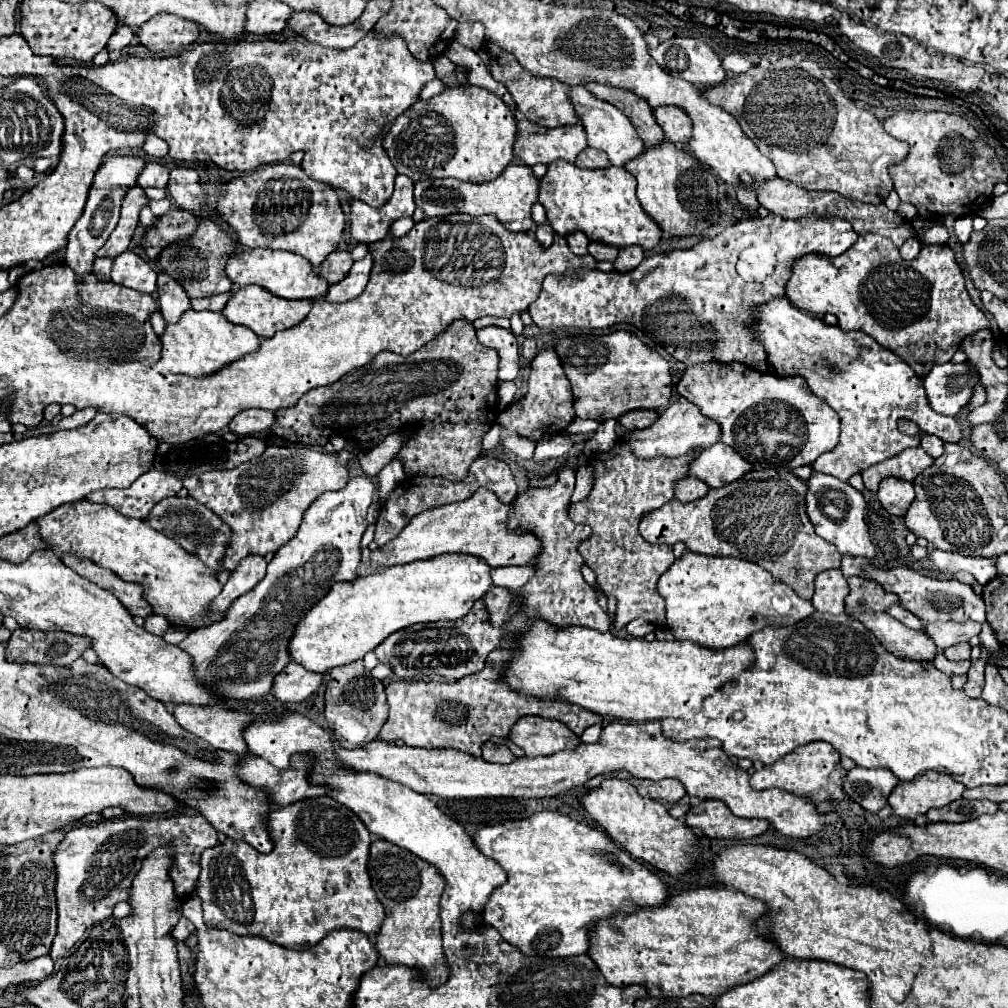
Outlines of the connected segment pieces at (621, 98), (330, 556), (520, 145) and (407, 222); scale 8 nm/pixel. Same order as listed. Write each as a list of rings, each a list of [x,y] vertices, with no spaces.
[[[586,83],[584,87],[598,99],[618,107],[632,121],[638,135],[644,139],[646,147],[654,147],[666,141],[662,129],[654,121],[650,105],[644,103],[644,99],[638,99],[638,95],[634,95],[632,91],[622,91],[620,87],[606,87],[598,83]]]
[[[412,431],[390,433],[376,449],[358,453],[364,477],[350,479],[340,491],[324,493],[306,509],[296,535],[280,547],[268,563],[266,577],[228,609],[226,619],[188,633],[180,647],[192,655],[194,669],[208,687],[230,699],[262,699],[270,693],[274,677],[290,663],[288,641],[296,623],[338,581],[354,581],[360,565],[360,539],[368,527],[366,511],[374,499],[374,477],[392,461]]]
[[[528,119],[518,121],[514,155],[530,167],[536,163],[550,165],[558,159],[574,163],[586,147],[586,131],[582,125],[548,128],[530,123]]]
[[[402,217],[402,219],[398,219],[398,221],[394,221],[394,223],[390,225],[390,235],[392,235],[394,239],[400,239],[400,235],[406,235],[406,233],[412,229],[412,225],[414,225],[412,217]]]

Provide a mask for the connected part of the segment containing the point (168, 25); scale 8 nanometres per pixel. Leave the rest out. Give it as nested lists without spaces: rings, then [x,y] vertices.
[[[156,15],[136,29],[136,35],[144,47],[156,53],[164,53],[168,49],[180,49],[196,43],[200,35],[200,27],[176,15]]]

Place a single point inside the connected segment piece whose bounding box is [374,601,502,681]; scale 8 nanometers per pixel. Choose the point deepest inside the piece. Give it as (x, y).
(450, 650)

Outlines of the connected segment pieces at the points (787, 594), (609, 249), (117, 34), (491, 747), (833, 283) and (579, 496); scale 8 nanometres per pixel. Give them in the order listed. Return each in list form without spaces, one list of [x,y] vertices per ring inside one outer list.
[[[686,551],[658,581],[658,593],[666,599],[666,627],[668,631],[684,641],[694,641],[710,649],[726,649],[744,643],[754,631],[762,631],[764,623],[772,627],[794,625],[814,613],[810,601],[800,599],[794,589],[786,583],[776,581],[766,569],[750,561],[740,561],[734,557],[706,557],[700,553]]]
[[[592,241],[588,245],[588,253],[596,259],[596,261],[614,261],[618,255],[618,249],[612,245],[604,245],[604,243],[596,243]]]
[[[118,27],[118,29],[114,31],[114,35],[110,37],[106,49],[108,49],[108,51],[124,49],[124,47],[128,47],[128,45],[132,43],[132,37],[134,37],[134,31],[132,31],[130,27]]]
[[[488,741],[484,743],[482,747],[482,759],[490,761],[490,763],[512,763],[516,755],[504,745],[504,743],[494,743],[494,741]]]
[[[860,235],[854,247],[840,257],[802,257],[792,269],[786,295],[806,313],[836,315],[842,331],[864,331],[874,337],[904,359],[918,377],[926,377],[934,365],[948,363],[966,335],[990,327],[972,303],[948,245],[924,245],[916,259],[904,261],[890,239]]]
[[[584,465],[578,469],[578,475],[576,475],[576,489],[572,495],[572,503],[582,501],[590,493],[590,489],[592,489],[592,469]]]

